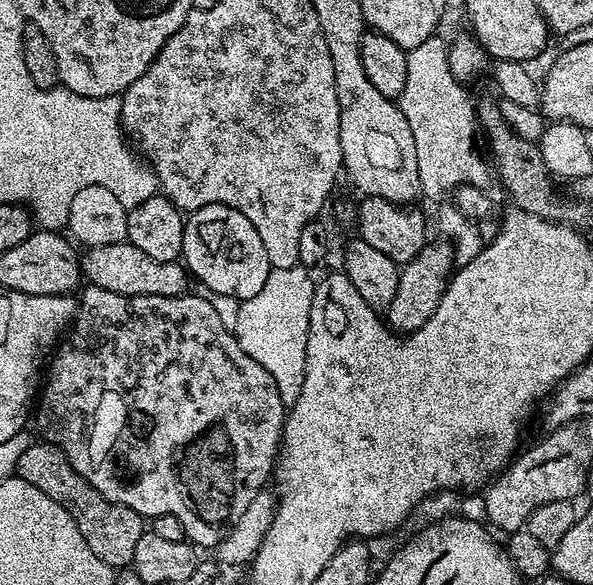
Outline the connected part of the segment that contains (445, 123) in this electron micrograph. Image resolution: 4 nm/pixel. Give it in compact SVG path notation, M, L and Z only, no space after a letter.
M434 35L423 43L419 43L419 47L408 50L409 58L407 59L407 84L403 86L403 91L401 92L399 98L399 104L403 115L407 115L407 124L411 126L411 135L415 138L415 159L419 163L419 183L421 184L421 193L424 196L429 197L441 197L444 193L452 194L454 191L460 187L460 185L470 185L471 187L479 187L480 189L488 190L489 186L489 173L491 177L491 169L488 164L485 165L481 162L481 157L477 154L477 145L473 142L473 129L475 133L475 101L469 98L469 93L464 84L456 80L451 73L451 67L448 65L448 53L450 46L447 41L441 38L441 35Z

